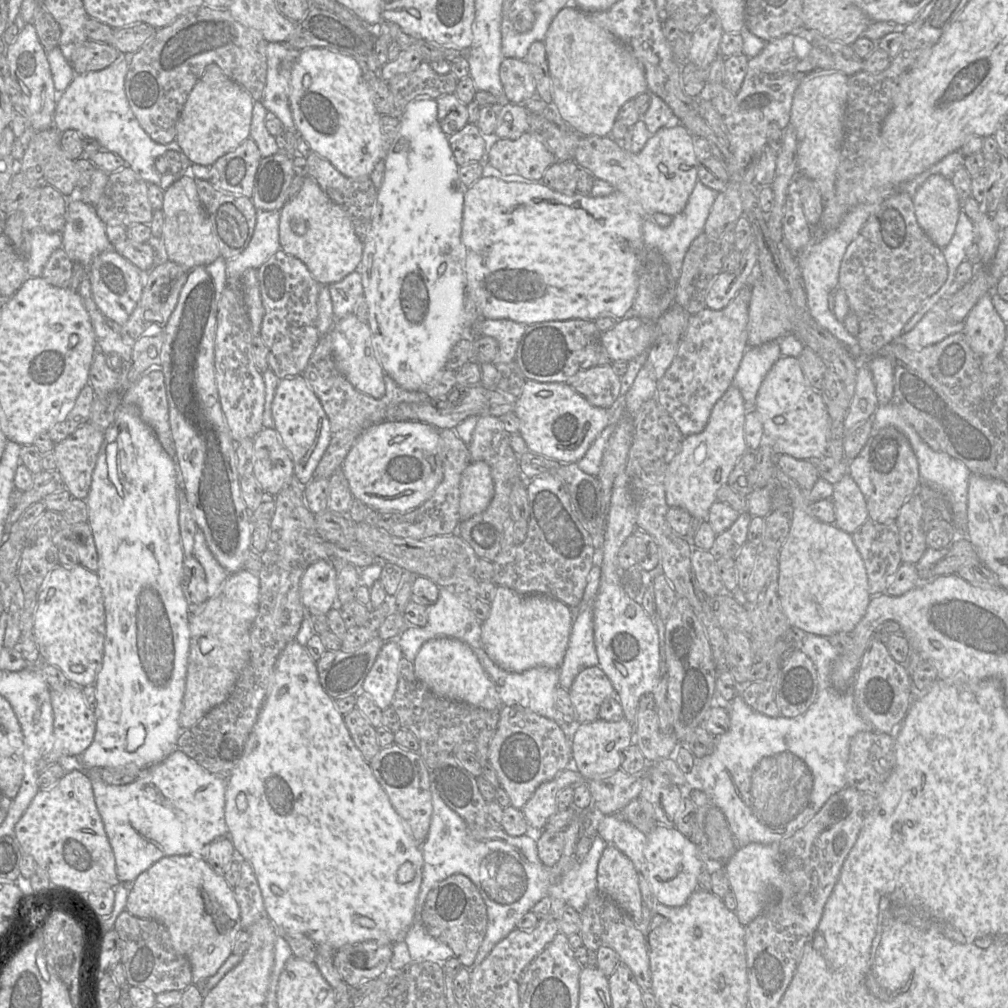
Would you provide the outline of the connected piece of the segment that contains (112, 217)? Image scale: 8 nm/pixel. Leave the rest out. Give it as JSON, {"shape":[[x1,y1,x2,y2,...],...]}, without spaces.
{"shape":[[129,166,112,172,99,202,94,206,96,214,106,225,150,224,153,210,148,199,148,183]]}

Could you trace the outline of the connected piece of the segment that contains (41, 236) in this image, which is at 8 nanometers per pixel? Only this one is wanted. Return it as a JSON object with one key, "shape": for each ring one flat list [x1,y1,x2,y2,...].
{"shape":[[33,231,31,252,26,262,29,277,41,277,43,268,50,255,60,247,62,247,62,233]]}

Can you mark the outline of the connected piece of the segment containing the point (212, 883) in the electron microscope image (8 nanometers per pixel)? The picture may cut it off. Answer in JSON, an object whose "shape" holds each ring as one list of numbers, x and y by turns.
{"shape":[[192,855,164,857,142,872,133,881,125,910,135,917,154,919,167,928,175,952,185,956,190,962,193,984,217,973,232,954,234,942,242,930,240,909,233,888,223,875,213,871,206,859]]}

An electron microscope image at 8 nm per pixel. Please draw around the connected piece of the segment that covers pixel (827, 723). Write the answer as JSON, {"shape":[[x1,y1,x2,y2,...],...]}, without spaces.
{"shape":[[802,632,799,634,798,648,812,660,817,671,817,696,808,710,794,718,772,718,754,711,737,694,727,708,729,729,715,737,714,749,710,754,700,759,694,757,700,787,725,815,738,847,750,843,779,845,805,826,833,794,847,786,846,764,850,740,858,732,872,730,857,712,853,689,840,693,831,684,832,664,839,654,828,637]]}

